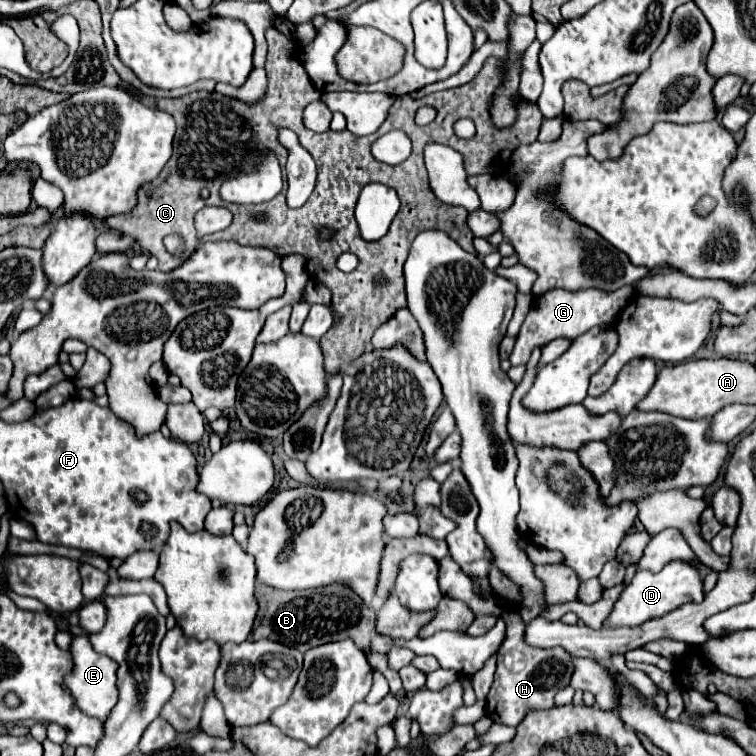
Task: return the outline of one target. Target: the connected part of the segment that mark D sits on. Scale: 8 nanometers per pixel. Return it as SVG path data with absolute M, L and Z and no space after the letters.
M675 560L665 564L665 568L657 574L651 572L637 572L631 580L631 584L627 584L623 588L623 592L619 594L613 612L607 616L607 620L603 622L603 626L623 626L623 628L635 628L641 626L643 622L651 620L651 618L659 618L665 616L669 612L673 612L675 608L689 604L689 602L701 602L705 598L703 594L703 582L701 576L695 568L691 568L687 562L683 560Z

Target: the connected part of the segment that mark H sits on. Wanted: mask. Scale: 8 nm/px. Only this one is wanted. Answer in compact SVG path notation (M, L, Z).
M507 610L501 614L501 618L507 624L507 636L505 642L501 644L499 652L497 652L497 670L495 670L495 678L491 684L491 690L487 694L487 716L497 722L497 724L505 724L505 726L517 726L525 714L533 712L533 710L549 710L553 706L553 696L563 690L565 686L569 686L569 678L573 676L573 656L565 650L561 650L561 646L553 646L553 648L535 648L529 646L525 642L525 622L521 620L517 610Z

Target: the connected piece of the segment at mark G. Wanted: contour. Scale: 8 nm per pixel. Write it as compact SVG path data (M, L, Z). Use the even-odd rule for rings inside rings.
M623 286L621 290L615 290L615 292L593 290L593 288L591 290L579 290L579 292L567 292L567 290L557 290L557 288L547 290L545 294L541 294L533 300L533 304L527 312L527 318L525 318L517 338L515 338L515 348L509 356L511 366L527 364L533 348L537 348L537 346L541 348L555 338L575 340L577 336L585 334L593 326L617 320L617 316L631 302L631 298L633 298L633 286Z

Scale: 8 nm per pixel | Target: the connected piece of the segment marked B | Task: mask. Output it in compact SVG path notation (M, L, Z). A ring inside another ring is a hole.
M331 584L325 588L299 590L299 592L285 592L271 586L257 586L255 598L259 604L259 612L249 640L269 638L285 646L293 646L301 652L307 652L319 644L351 638L359 650L363 652L369 650L371 630L375 626L375 612L367 608L363 600L343 584Z

